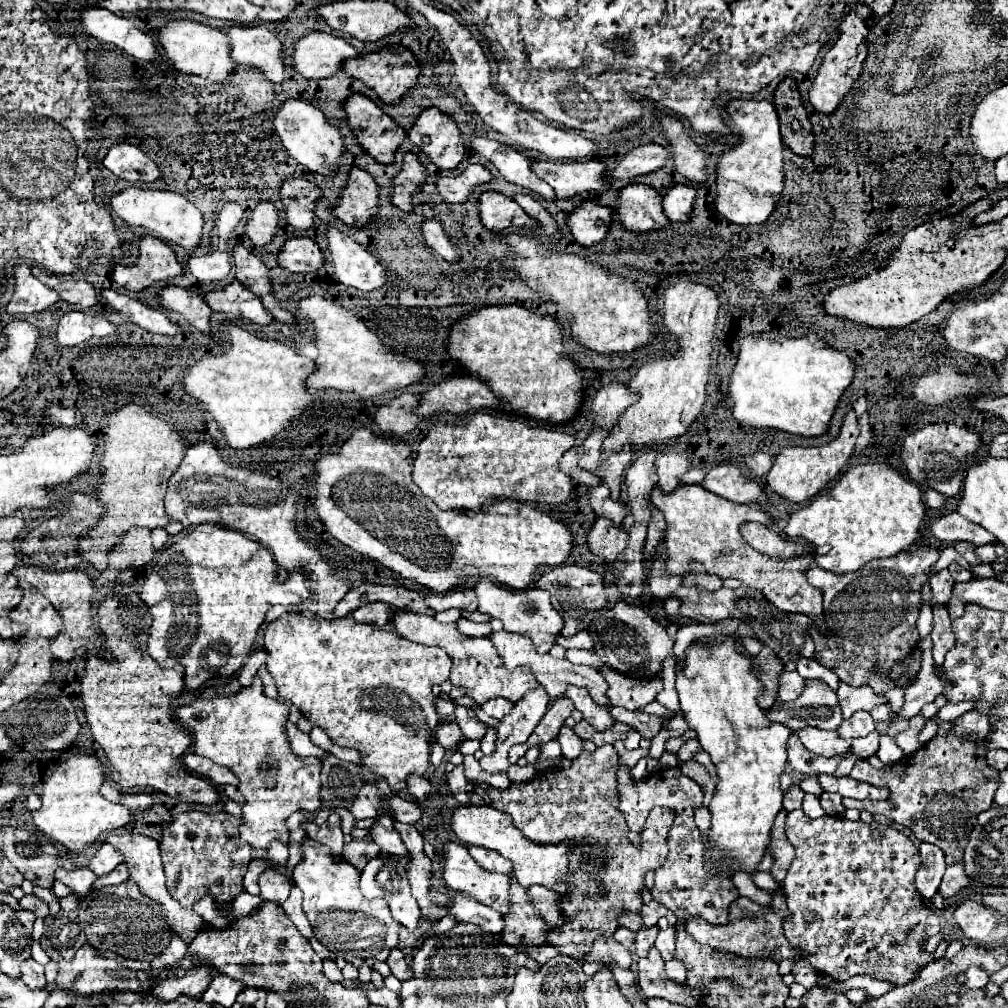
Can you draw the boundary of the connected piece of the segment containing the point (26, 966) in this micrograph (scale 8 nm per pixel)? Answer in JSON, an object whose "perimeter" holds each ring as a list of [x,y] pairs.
{"perimeter":[[[32,957],[22,961],[20,965],[22,971],[22,981],[30,987],[46,987],[46,979],[44,979],[44,967],[40,963],[36,963]]]}

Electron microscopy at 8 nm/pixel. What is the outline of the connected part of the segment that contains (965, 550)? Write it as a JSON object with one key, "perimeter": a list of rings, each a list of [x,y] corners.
{"perimeter":[[[956,541],[956,545],[954,545],[954,549],[970,563],[970,565],[980,565],[980,559],[976,557],[976,545],[968,545],[968,543],[960,543],[960,541]]]}

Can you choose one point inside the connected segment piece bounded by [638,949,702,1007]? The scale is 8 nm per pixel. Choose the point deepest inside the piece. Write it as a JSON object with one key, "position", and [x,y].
{"position":[653,982]}

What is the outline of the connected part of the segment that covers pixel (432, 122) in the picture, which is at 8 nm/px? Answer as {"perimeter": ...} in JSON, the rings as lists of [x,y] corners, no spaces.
{"perimeter":[[[436,107],[424,109],[414,119],[408,139],[418,145],[440,169],[454,169],[464,157],[460,129],[446,113],[440,113]]]}

